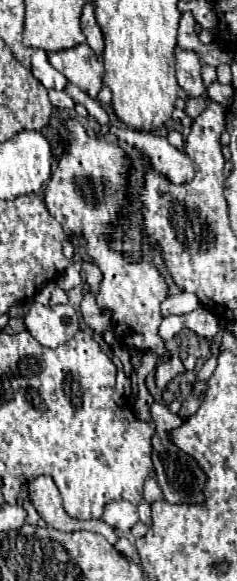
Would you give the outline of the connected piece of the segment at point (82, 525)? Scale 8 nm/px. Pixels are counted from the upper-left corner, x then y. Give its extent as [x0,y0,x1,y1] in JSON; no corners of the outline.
[28,477,118,543]

